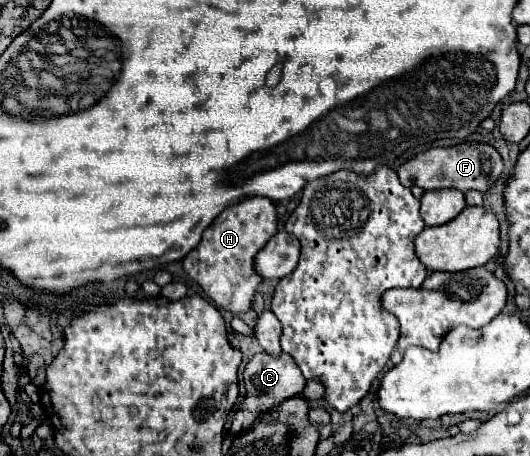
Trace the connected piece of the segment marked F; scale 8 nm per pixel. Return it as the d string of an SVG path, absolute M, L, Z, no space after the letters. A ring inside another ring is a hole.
M464 142L450 148L430 148L412 160L404 162L398 168L398 178L404 186L420 186L422 190L442 190L442 188L456 188L456 190L478 190L486 192L492 184L500 178L504 168L502 156L488 144L478 142Z

